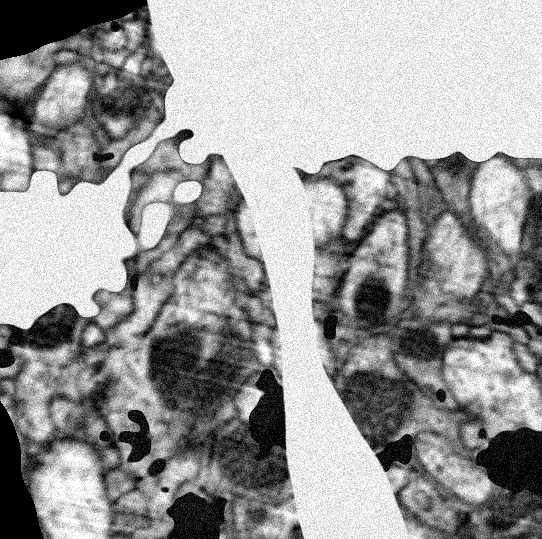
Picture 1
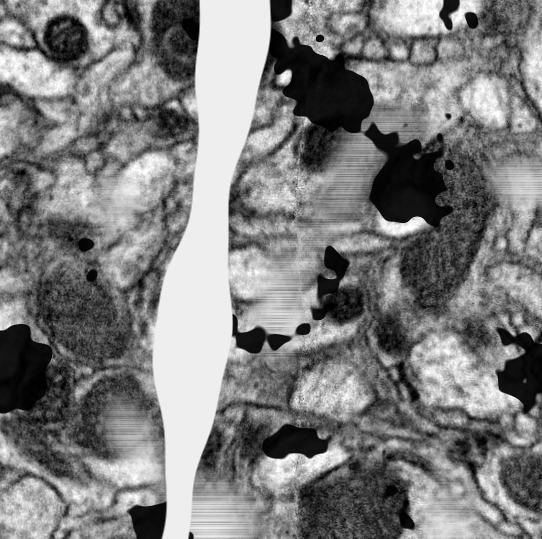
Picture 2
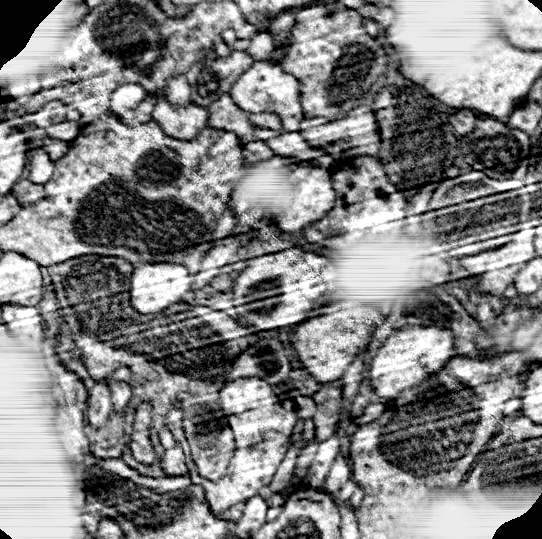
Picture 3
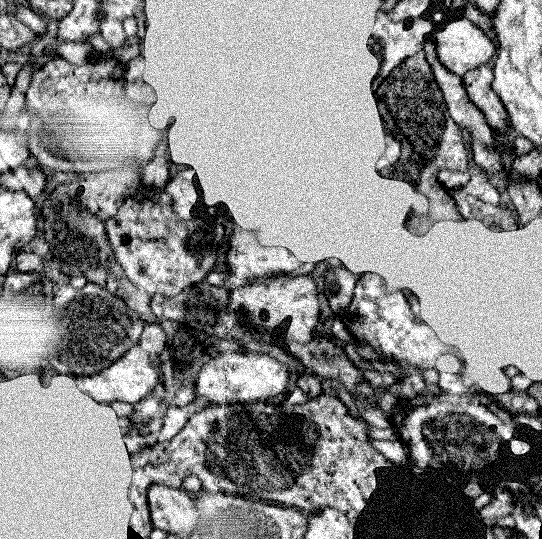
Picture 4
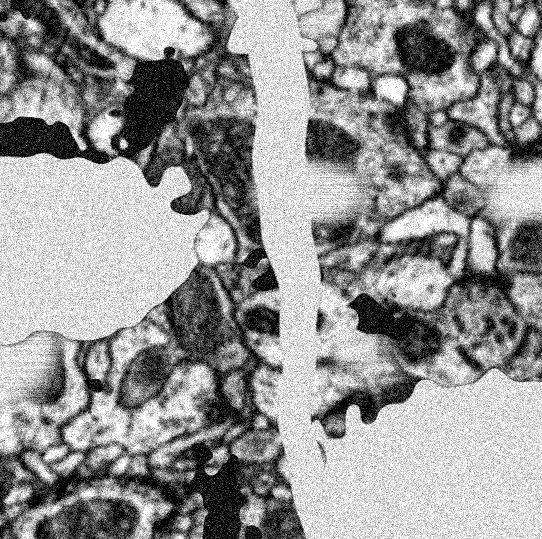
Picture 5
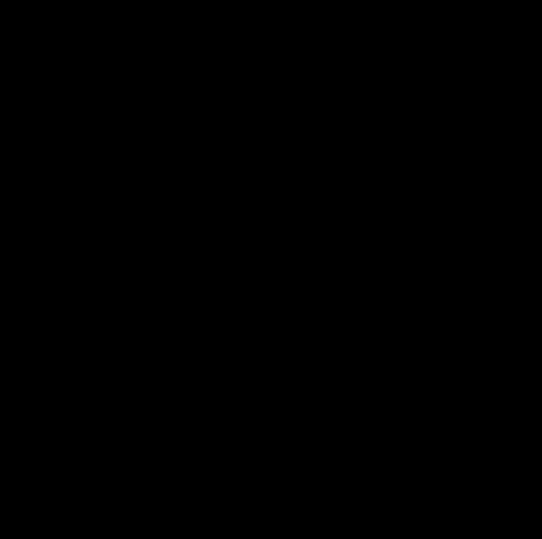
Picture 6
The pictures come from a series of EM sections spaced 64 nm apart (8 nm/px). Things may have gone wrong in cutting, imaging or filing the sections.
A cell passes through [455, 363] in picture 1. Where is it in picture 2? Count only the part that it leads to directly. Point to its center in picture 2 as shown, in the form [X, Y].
[443, 372]

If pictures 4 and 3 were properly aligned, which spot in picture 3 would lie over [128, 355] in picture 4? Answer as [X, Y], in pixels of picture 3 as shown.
[464, 263]

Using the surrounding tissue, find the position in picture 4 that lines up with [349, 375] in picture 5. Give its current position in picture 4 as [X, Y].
[260, 286]

